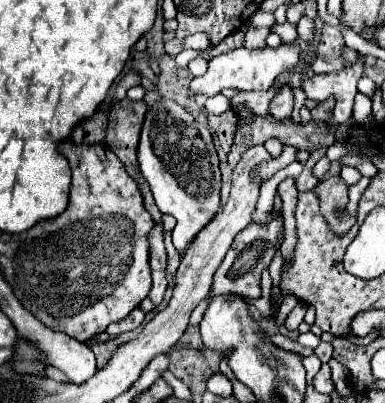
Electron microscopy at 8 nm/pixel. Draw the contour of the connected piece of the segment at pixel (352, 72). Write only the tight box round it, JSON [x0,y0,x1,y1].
[303,60,365,132]

